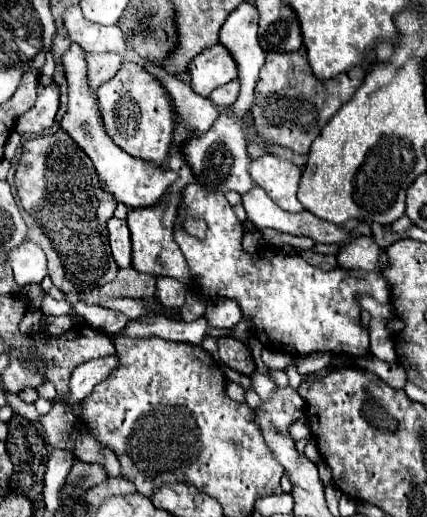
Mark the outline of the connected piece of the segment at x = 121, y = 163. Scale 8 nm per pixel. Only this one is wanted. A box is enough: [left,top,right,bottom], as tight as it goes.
[61,43,177,209]

